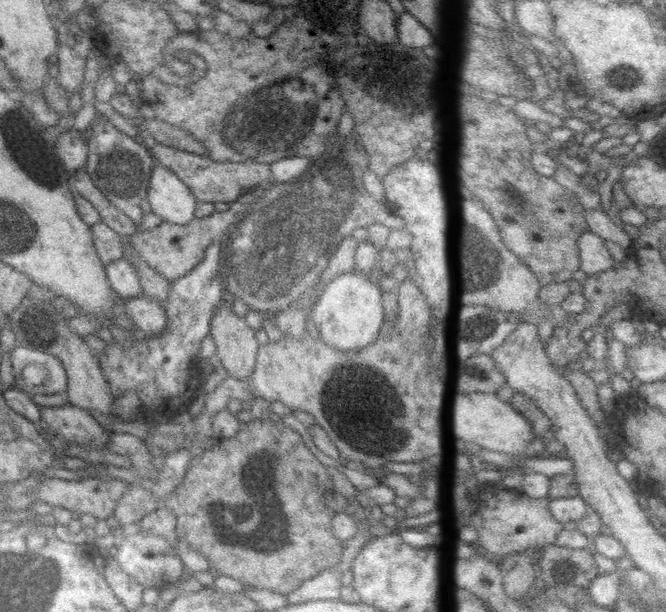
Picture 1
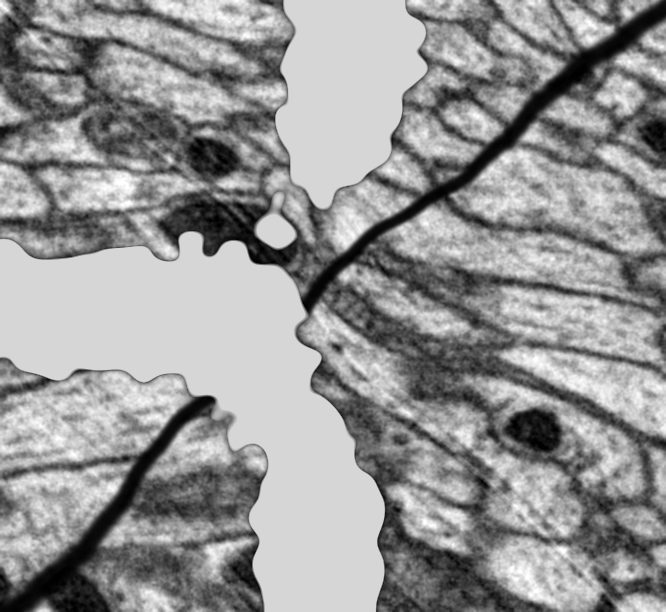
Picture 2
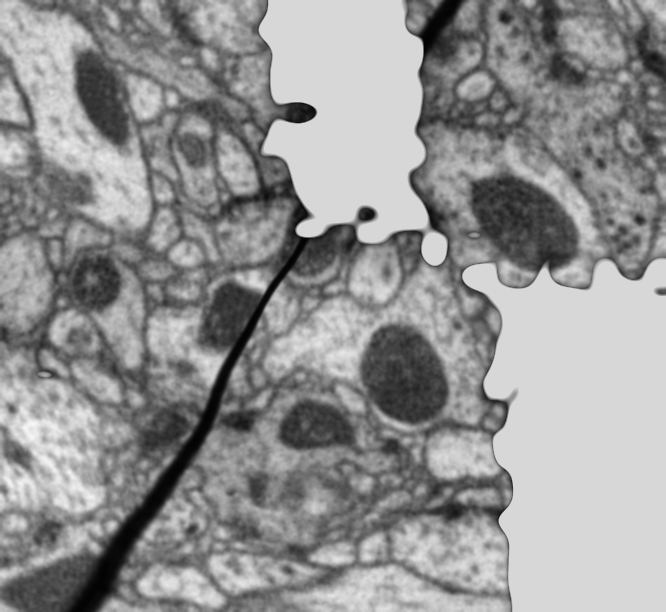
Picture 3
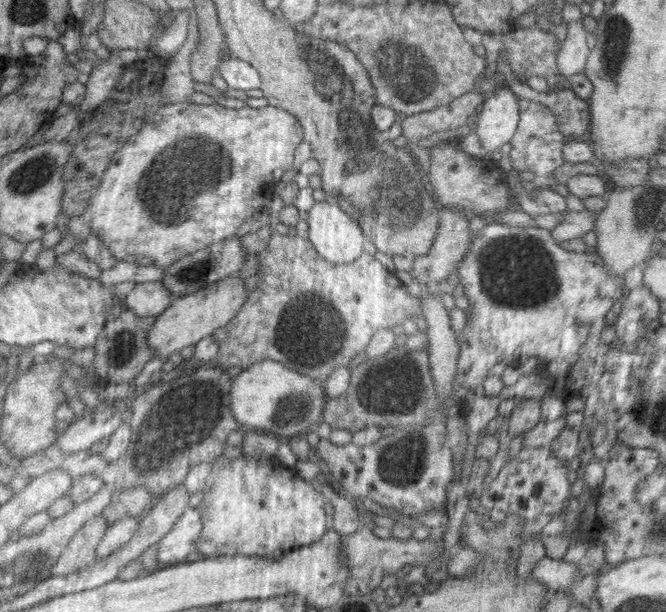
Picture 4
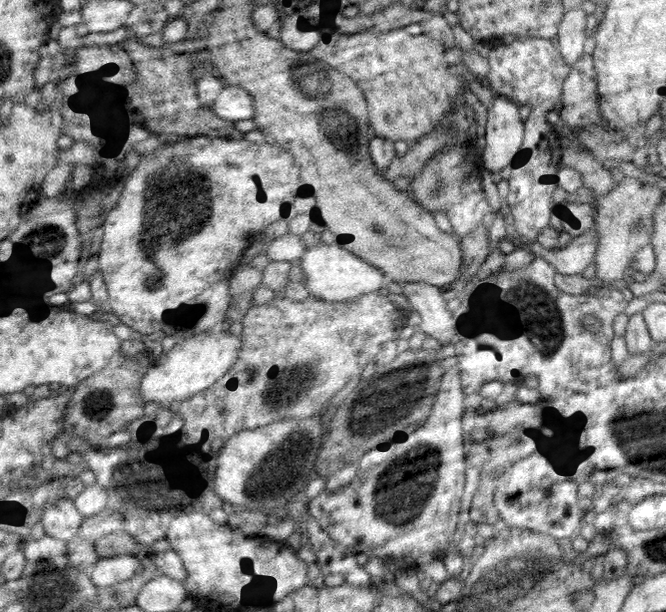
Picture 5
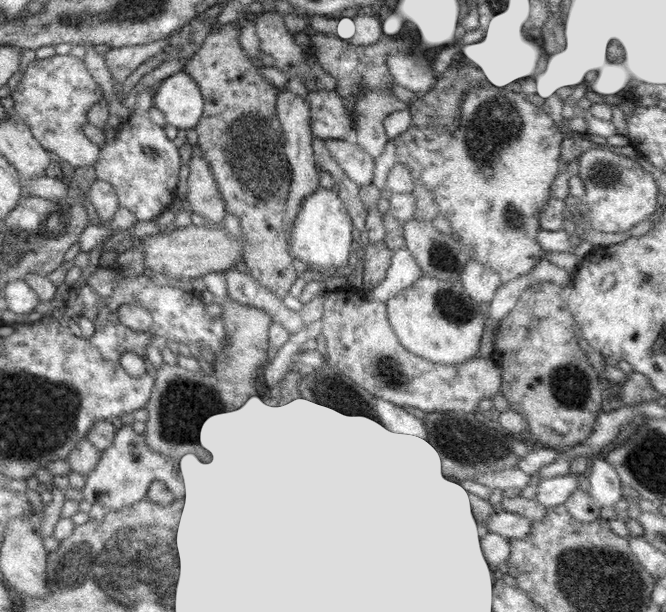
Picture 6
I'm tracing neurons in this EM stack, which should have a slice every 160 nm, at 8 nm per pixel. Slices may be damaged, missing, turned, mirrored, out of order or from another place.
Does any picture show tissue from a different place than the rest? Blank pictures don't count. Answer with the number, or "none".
2

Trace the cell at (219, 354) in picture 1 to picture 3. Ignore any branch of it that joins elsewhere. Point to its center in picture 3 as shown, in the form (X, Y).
(281, 306)

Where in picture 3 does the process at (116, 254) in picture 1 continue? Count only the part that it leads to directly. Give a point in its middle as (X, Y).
(164, 232)

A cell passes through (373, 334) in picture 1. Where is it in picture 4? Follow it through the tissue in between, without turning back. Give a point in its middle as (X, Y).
(335, 237)

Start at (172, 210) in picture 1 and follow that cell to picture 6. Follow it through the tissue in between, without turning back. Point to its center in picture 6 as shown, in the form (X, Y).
(181, 104)

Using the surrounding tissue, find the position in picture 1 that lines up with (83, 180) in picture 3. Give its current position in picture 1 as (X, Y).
(2, 215)

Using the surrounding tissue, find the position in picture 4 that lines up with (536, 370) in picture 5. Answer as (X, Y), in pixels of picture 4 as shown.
(538, 341)

